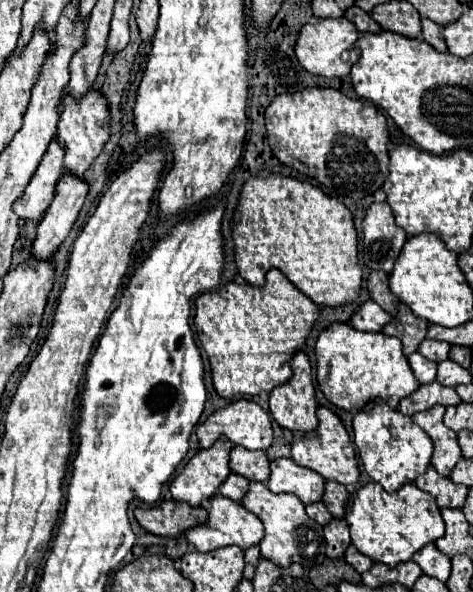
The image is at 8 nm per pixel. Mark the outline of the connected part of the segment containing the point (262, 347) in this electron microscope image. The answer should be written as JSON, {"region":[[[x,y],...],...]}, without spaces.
{"region":[[[270,269],[266,273],[266,281],[262,287],[254,287],[250,283],[236,283],[230,281],[216,291],[206,291],[196,297],[196,315],[194,315],[194,327],[200,345],[204,347],[208,359],[210,359],[210,369],[212,369],[212,379],[214,379],[214,389],[218,391],[220,397],[242,397],[242,395],[258,395],[260,391],[270,391],[272,387],[286,383],[292,377],[292,369],[288,365],[288,359],[292,357],[294,351],[304,347],[306,335],[310,333],[314,321],[318,319],[318,307],[312,303],[300,289],[296,289],[288,277],[278,271]]]}

